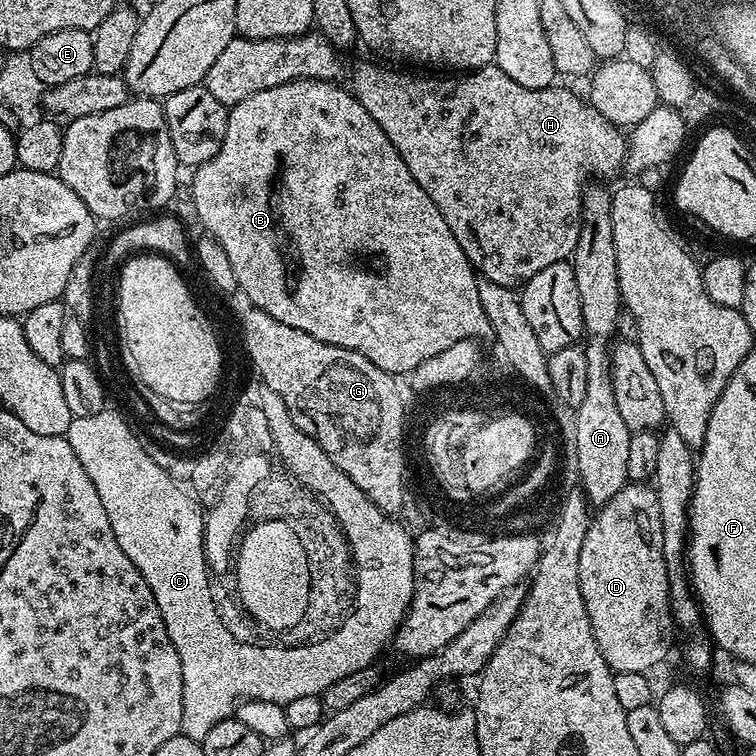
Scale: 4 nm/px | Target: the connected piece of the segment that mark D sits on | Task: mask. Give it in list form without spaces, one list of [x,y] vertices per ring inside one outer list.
[[[629,482],[625,484],[610,502],[606,502],[591,517],[591,524],[586,532],[585,541],[582,544],[582,554],[578,554],[578,566],[580,567],[580,585],[582,586],[582,598],[586,602],[586,614],[590,618],[590,626],[594,630],[594,638],[613,669],[622,672],[651,673],[651,668],[656,668],[668,656],[672,648],[672,632],[674,633],[674,621],[672,618],[672,599],[668,597],[668,571],[666,570],[666,558],[662,554],[662,519],[659,514],[656,489],[648,482]]]

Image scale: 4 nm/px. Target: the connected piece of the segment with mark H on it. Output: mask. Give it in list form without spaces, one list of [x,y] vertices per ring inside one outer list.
[[[360,64],[352,72],[352,84],[350,91],[362,106],[366,106],[366,114],[382,126],[386,138],[398,150],[402,162],[414,174],[418,186],[430,194],[430,202],[438,206],[438,214],[446,218],[446,226],[458,238],[458,246],[466,254],[466,258],[483,279],[490,280],[500,286],[519,289],[527,284],[538,270],[546,270],[546,266],[554,266],[554,262],[562,262],[571,257],[572,252],[578,246],[578,234],[582,226],[582,208],[584,206],[584,189],[589,183],[588,175],[593,172],[596,176],[612,176],[624,167],[624,157],[628,154],[628,141],[625,133],[616,125],[610,123],[594,106],[588,103],[583,95],[571,92],[568,88],[527,88],[518,86],[510,74],[506,74],[501,68],[489,66],[465,71],[463,74],[436,74],[440,76],[411,76],[408,72],[395,72],[392,68],[383,68],[380,64]]]

